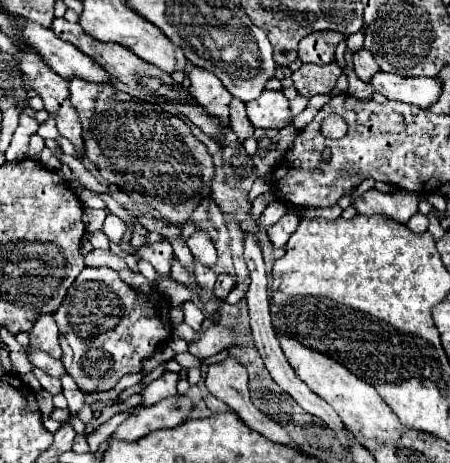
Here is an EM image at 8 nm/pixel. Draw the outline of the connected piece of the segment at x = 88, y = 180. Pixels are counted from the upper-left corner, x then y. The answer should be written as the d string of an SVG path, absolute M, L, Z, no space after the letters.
M63 152L60 153L60 161L63 164L68 165L76 178L78 178L85 188L91 189L97 193L107 194L109 189L107 186L98 182L94 176L84 167L81 160L71 155L66 155Z

